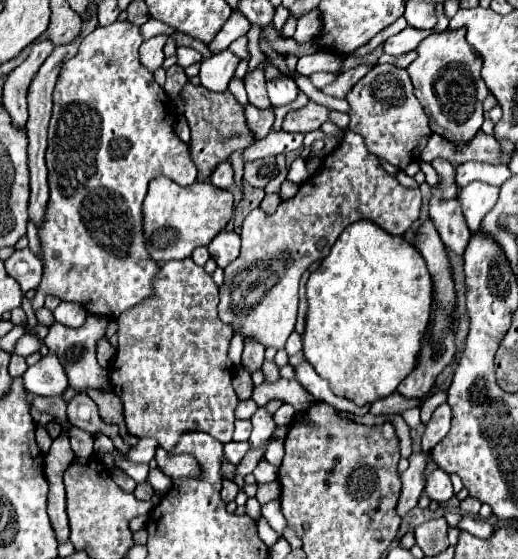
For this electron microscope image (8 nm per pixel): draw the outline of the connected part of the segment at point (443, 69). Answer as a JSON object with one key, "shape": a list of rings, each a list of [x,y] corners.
{"shape":[[[463,28],[459,30],[445,30],[429,34],[417,46],[417,60],[407,66],[407,72],[415,86],[415,96],[425,108],[429,116],[431,132],[445,136],[455,144],[463,144],[475,136],[475,132],[483,124],[483,100],[489,94],[481,78],[479,54],[471,44],[467,44],[467,34]]]}

